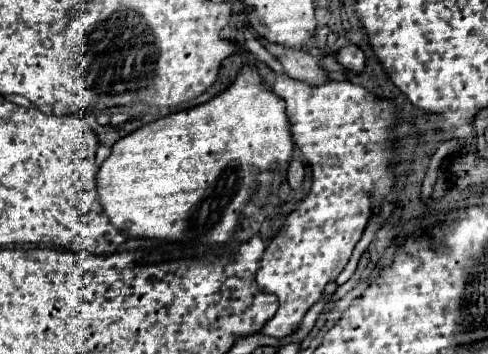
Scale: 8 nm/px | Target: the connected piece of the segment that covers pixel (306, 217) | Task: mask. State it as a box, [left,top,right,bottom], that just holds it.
[257,65,395,337]

